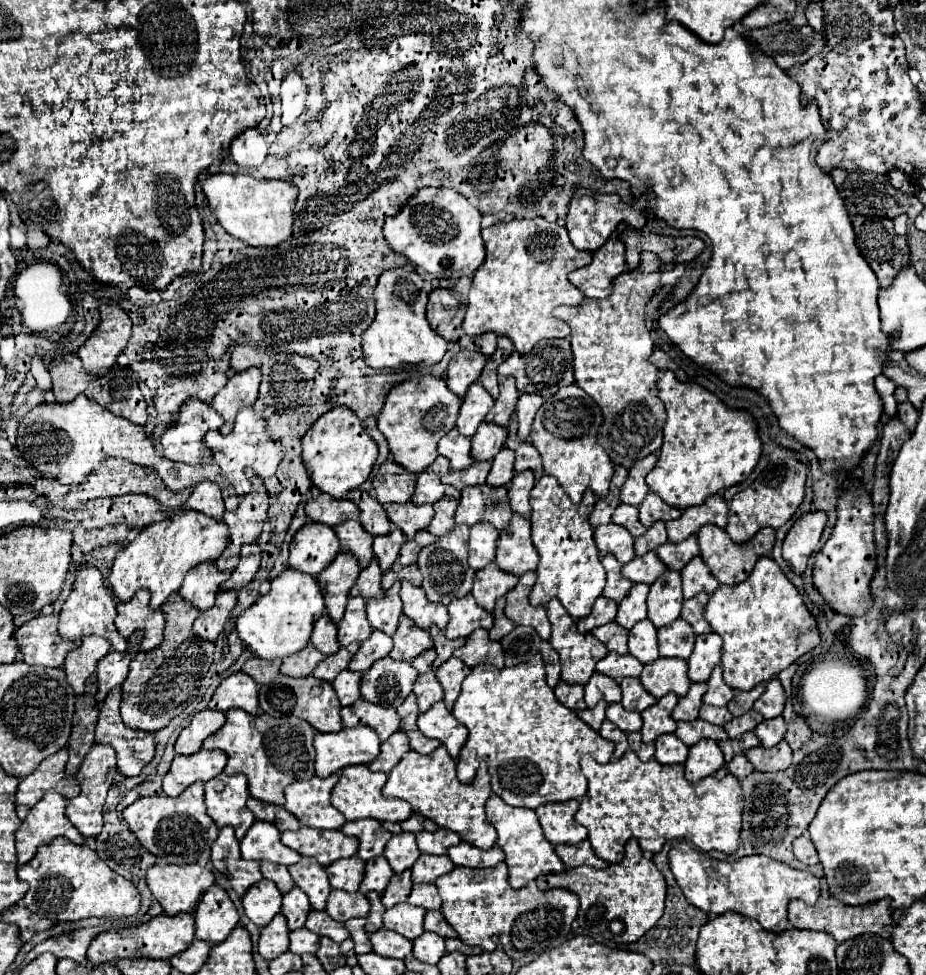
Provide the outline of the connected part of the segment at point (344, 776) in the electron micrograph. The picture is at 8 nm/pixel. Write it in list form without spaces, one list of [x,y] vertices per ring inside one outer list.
[[[350,765],[340,771],[340,781],[336,783],[332,791],[332,805],[346,817],[346,821],[356,821],[356,819],[376,819],[376,821],[404,821],[412,815],[410,803],[402,799],[388,799],[382,795],[382,787],[386,783],[388,775],[386,773],[376,773],[370,771],[366,765]]]

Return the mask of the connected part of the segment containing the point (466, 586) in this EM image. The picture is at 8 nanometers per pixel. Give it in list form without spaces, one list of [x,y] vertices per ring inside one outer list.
[[[456,525],[446,535],[438,537],[436,543],[422,547],[422,557],[418,555],[418,567],[422,571],[422,589],[430,601],[448,605],[456,597],[464,597],[472,589],[474,569],[468,565],[468,529],[466,525]]]

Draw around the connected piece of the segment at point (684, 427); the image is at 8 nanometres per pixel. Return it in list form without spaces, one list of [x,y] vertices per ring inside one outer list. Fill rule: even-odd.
[[[672,371],[660,375],[658,389],[668,419],[658,463],[646,475],[650,491],[658,493],[668,505],[686,509],[704,503],[708,495],[720,493],[752,473],[762,453],[762,441],[750,411],[728,407],[702,385],[678,381]]]

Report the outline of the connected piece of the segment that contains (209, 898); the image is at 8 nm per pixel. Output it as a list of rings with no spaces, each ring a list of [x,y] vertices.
[[[212,885],[196,907],[196,939],[222,943],[238,923],[238,911],[224,889]]]

